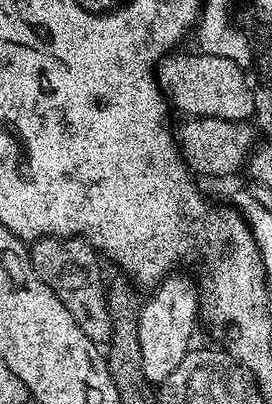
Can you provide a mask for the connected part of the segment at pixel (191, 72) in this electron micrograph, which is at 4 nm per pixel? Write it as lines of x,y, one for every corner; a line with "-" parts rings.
173,51
158,62
156,67
156,82
164,90
165,98
170,102
173,110
181,109
188,113
189,118
213,117
223,121
248,121
254,114
254,99
256,89
248,82
249,70
243,65
234,63
234,59
222,59
219,55
210,55
193,51
193,53
180,53

